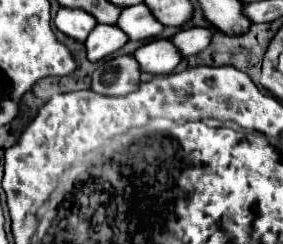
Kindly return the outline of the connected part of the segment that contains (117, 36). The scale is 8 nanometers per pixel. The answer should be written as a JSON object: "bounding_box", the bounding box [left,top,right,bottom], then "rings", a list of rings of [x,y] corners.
{"bounding_box":[86,24,128,62],"rings":[[[98,24],[90,36],[86,38],[86,52],[90,62],[98,62],[128,42],[126,32],[122,32],[116,24]]]}

